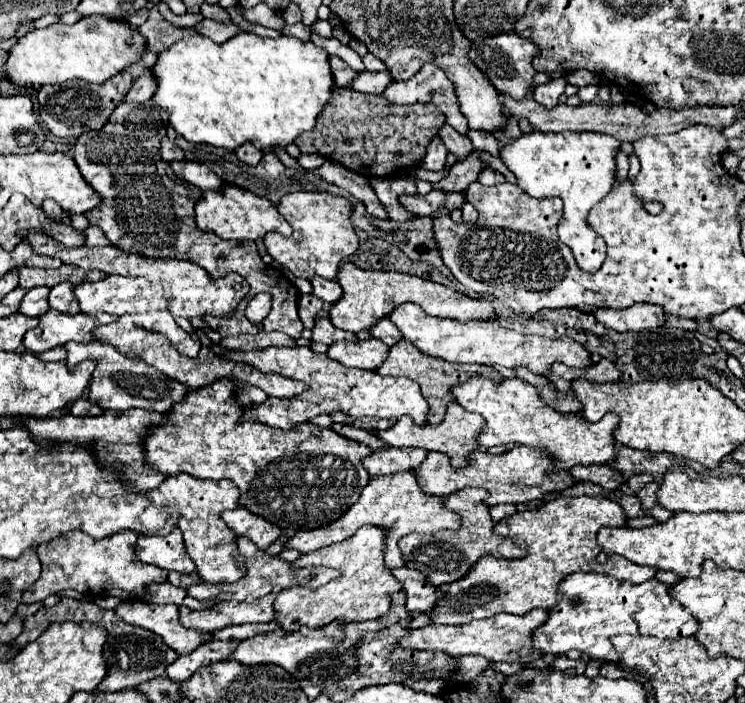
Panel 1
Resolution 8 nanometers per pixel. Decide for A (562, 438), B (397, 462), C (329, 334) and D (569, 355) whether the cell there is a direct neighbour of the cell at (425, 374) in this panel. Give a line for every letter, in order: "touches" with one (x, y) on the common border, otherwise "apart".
A: touches (472, 378)
B: apart
C: apart
D: touches (442, 358)

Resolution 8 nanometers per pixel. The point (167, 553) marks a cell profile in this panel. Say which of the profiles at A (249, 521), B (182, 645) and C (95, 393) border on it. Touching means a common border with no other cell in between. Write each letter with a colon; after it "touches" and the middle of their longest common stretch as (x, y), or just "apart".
A: apart
B: apart
C: apart

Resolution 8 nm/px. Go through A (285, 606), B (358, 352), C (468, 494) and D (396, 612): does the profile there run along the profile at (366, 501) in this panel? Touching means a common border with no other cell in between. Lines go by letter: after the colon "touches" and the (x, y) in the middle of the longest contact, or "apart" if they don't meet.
A: touches (351, 537)
B: apart
C: touches (408, 534)
D: apart

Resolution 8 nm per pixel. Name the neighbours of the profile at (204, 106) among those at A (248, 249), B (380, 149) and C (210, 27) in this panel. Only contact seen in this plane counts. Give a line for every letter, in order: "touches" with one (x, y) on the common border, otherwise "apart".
A: touches (163, 108)
B: touches (317, 117)
C: touches (213, 41)

